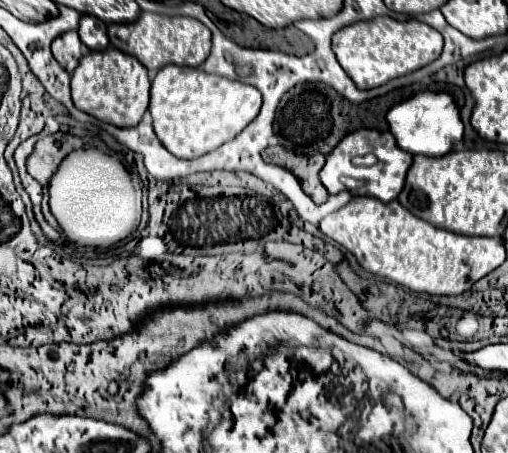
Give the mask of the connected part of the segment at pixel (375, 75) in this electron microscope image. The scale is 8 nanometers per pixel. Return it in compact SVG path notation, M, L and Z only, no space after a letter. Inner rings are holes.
M376 17L356 21L336 31L332 37L332 49L356 87L372 89L438 59L442 53L442 35L418 19L396 21L392 17Z

